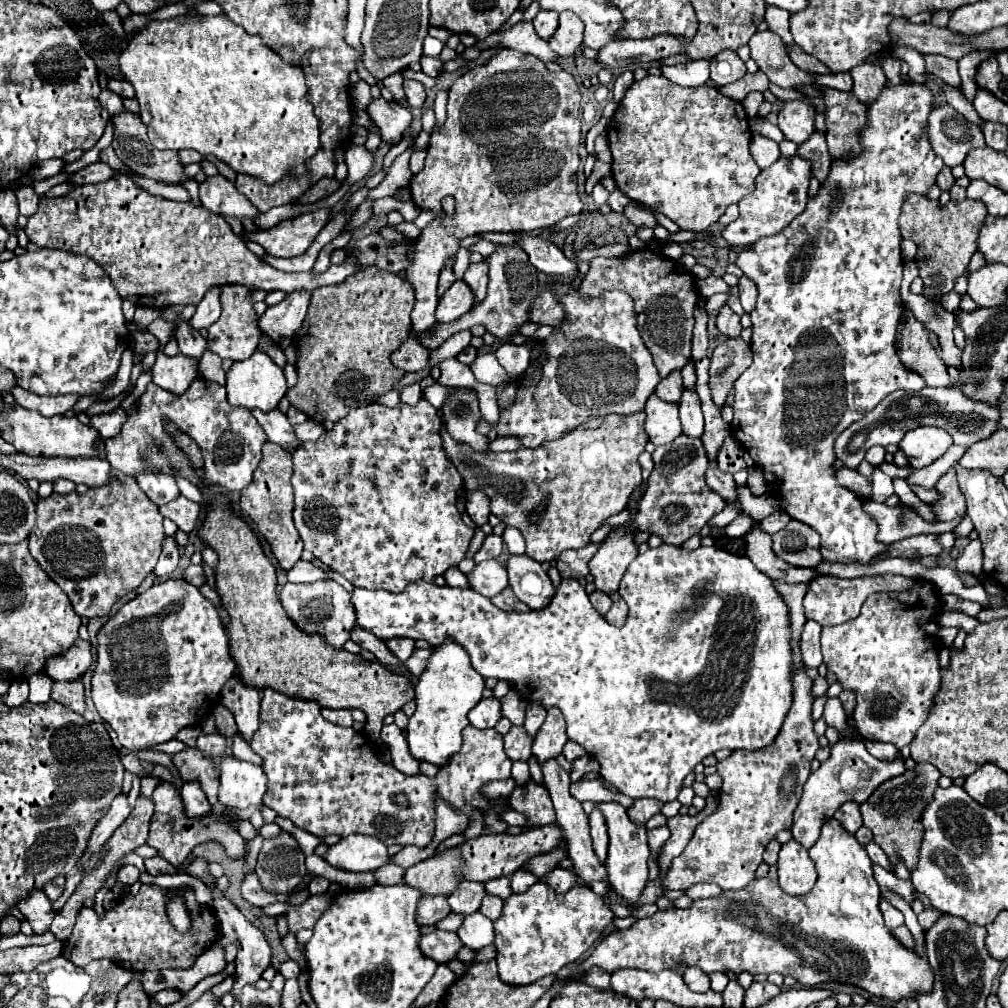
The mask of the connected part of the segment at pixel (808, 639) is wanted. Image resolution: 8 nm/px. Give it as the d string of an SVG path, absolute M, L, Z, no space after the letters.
M807 620L803 628L803 636L801 636L801 654L807 668L819 668L823 662L819 634L821 634L821 626L813 620Z

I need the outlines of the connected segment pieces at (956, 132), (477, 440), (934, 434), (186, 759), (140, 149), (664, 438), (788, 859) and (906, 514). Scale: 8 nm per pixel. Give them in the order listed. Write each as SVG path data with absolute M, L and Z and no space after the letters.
M949 104L935 106L929 112L925 132L935 154L941 156L943 162L951 168L963 164L965 154L971 148L985 146L983 132L975 124L967 122L963 116L955 114Z
M457 388L449 402L441 408L441 416L447 422L447 430L459 442L469 444L473 450L487 450L487 438L481 436L475 426L481 418L477 394L465 388Z
M919 426L915 430L909 430L899 444L899 448L909 458L909 466L915 470L933 464L949 450L949 446L953 446L951 434L937 426Z
M189 748L189 750L175 754L173 764L185 782L195 780L201 784L201 790L205 792L211 806L217 804L219 774L217 774L217 768L211 758L205 758L197 748Z
M123 110L119 114L113 116L111 120L113 124L113 150L115 154L133 170L137 172L139 176L145 176L145 178L155 178L155 180L167 180L167 182L181 182L181 178L185 178L183 174L183 164L179 162L179 156L175 150L157 150L153 148L153 144L149 142L147 134L145 134L145 124L141 122L139 114L135 112L129 112L129 110Z
M655 394L645 404L645 430L649 434L649 440L655 446L663 446L673 442L681 434L681 422L679 422L679 406L671 402L659 400Z
M789 840L787 844L781 846L777 868L779 868L779 886L793 896L807 894L817 878L813 860L797 840Z
M869 500L865 504L865 510L869 514L873 514L873 518L877 520L877 540L891 544L909 536L917 536L917 534L931 534L931 532L947 532L953 530L957 526L957 520L953 522L939 522L939 524L931 524L925 522L919 514L915 514L913 510L903 510L899 506L885 506L879 502Z

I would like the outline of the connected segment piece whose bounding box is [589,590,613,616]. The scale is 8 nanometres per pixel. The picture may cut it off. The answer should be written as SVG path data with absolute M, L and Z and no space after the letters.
M595 590L593 594L589 594L589 598L591 598L591 604L595 606L595 610L603 616L603 614L607 614L607 610L611 608L611 598L605 594L605 592L599 592L599 590Z

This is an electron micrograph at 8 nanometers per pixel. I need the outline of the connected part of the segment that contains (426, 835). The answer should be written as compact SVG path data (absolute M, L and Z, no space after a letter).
M263 690L261 692L261 726L257 730L257 734L253 736L253 742L251 742L251 748L253 752L257 752L261 758L263 758L263 772L267 774L267 794L265 794L265 806L275 810L279 816L291 820L295 826L311 832L313 836L329 836L329 834L337 834L337 836L349 836L351 832L353 834L367 834L367 836L373 836L377 840L381 840L383 844L401 844L401 846L407 846L407 844L415 844L415 846L427 846L433 838L433 828L435 828L435 792L439 788L437 780L435 778L427 778L425 774L419 774L419 776L405 776L401 774L393 764L383 764L379 758L377 758L377 752L373 748L367 746L367 738L365 734L361 732L355 732L353 728L341 728L337 724L331 724L329 720L325 720L321 716L321 706L317 702L305 702L305 700L299 700L299 698L289 698L285 694L279 694L275 690Z

